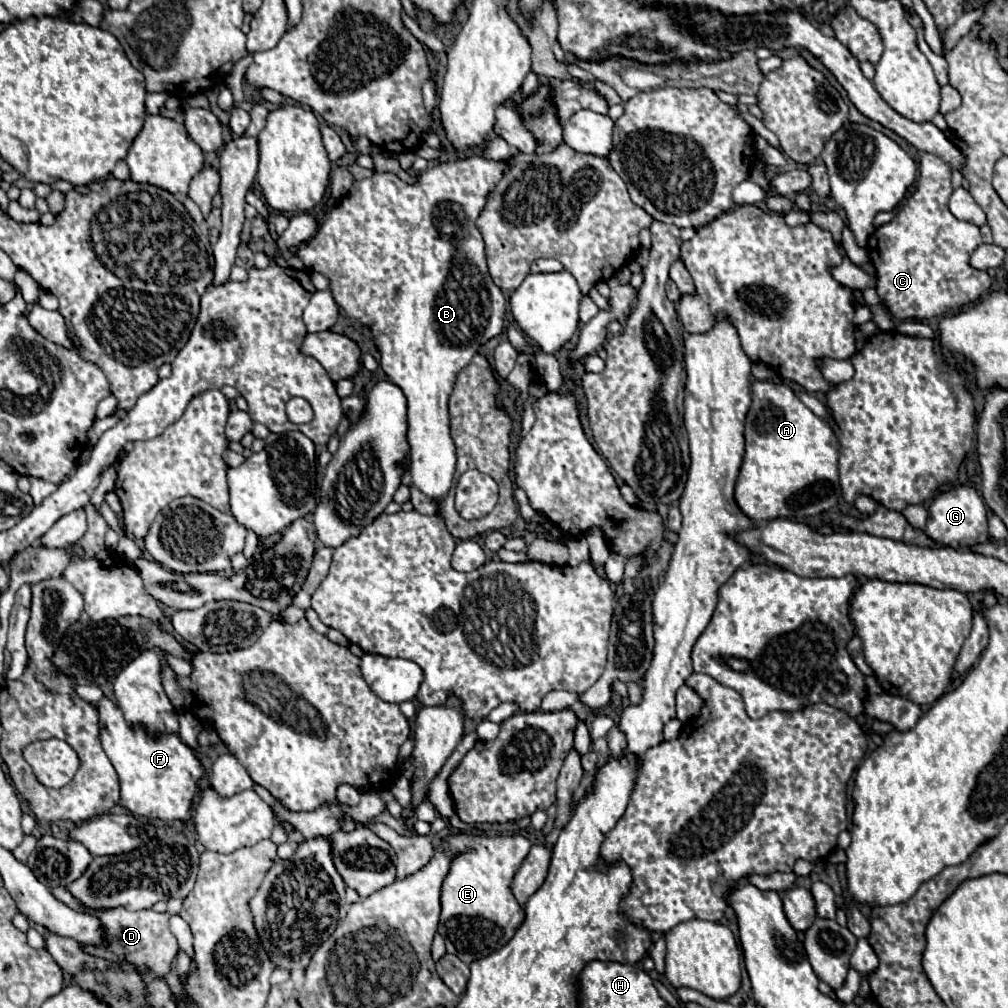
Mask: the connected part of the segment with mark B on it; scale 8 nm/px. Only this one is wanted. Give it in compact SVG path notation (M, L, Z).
M467 157L467 159L457 159L457 161L445 161L439 163L423 173L417 175L417 183L405 183L401 181L397 175L393 173L373 173L373 177L363 179L363 181L355 181L351 185L351 189L347 191L347 195L339 201L337 207L333 207L329 211L329 217L325 219L325 223L319 227L319 231L307 241L303 243L295 255L303 261L303 265L311 271L317 271L325 277L329 277L331 281L331 291L333 297L337 301L337 305L357 323L361 323L363 327L367 327L371 331L371 337L375 341L375 345L379 347L381 353L381 367L387 373L387 377L399 385L407 397L407 419L409 419L409 445L411 445L411 455L409 455L409 471L413 477L413 487L421 489L421 493L425 493L433 503L441 505L443 499L447 497L451 485L453 485L453 475L455 475L455 445L451 439L451 431L449 431L449 411L447 411L447 401L451 395L451 389L455 385L455 375L469 365L469 361L473 359L473 355L481 349L483 343L487 343L491 337L499 335L503 329L503 317L507 311L507 301L501 293L501 289L493 283L489 271L487 271L487 263L485 263L485 245L483 245L483 237L479 233L479 229L475 227L475 221L479 217L479 213L483 211L489 193L495 189L497 181L505 175L505 169L509 167L509 161L491 161L485 157Z

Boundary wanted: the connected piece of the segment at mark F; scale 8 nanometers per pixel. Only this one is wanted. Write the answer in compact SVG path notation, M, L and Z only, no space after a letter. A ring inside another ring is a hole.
M107 697L97 703L97 709L101 715L101 743L121 781L121 805L147 819L189 821L197 783L205 773L193 751L183 745L177 735L153 739L143 729L131 729L121 709Z

